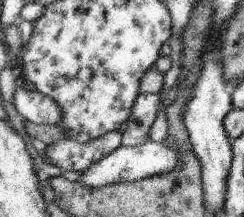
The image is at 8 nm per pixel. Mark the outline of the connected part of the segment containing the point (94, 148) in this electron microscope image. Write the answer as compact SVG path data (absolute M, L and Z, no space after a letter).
M117 131L92 143L78 143L74 139L64 138L46 145L45 153L39 155L44 163L54 165L62 172L82 172L122 146L121 139L122 134Z

